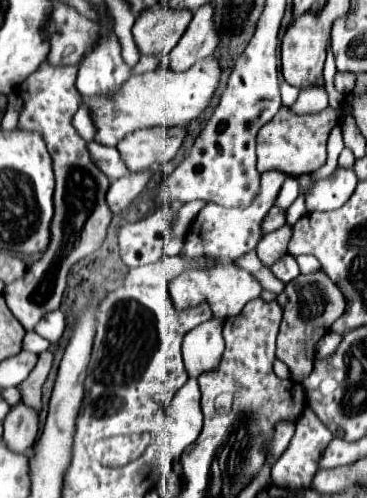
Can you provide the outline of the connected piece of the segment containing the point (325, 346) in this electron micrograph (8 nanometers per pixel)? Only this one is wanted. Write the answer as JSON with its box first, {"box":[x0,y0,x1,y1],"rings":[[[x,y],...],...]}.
{"box":[315,332,343,360],"rings":[[[329,332],[329,334],[317,344],[315,358],[317,358],[317,360],[325,360],[325,356],[335,354],[335,348],[337,348],[337,344],[339,344],[341,340],[343,340],[343,334],[339,334],[339,332]]]}

